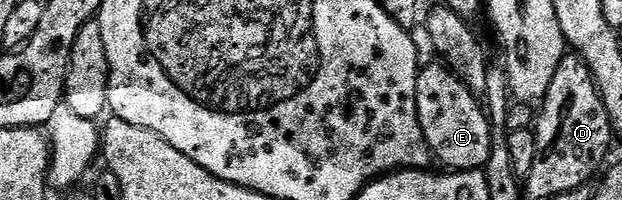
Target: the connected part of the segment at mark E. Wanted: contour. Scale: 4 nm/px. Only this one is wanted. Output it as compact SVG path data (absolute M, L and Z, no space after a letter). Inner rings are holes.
M434 62L420 70L417 81L417 113L432 156L455 173L486 168L491 152L491 126L484 104L475 100L476 92L470 91L450 67Z

